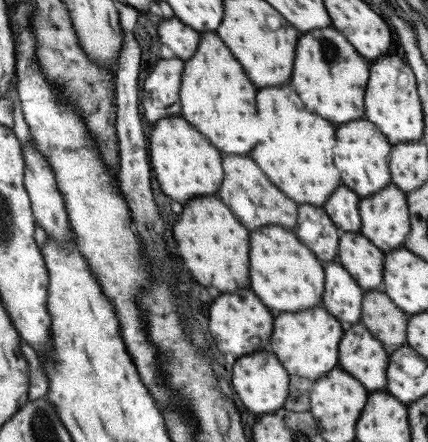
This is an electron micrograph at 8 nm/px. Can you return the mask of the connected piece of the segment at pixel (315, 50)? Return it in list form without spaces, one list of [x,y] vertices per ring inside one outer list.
[[[325,27],[317,31],[307,31],[297,39],[289,83],[295,87],[307,111],[313,111],[329,123],[339,125],[363,117],[363,89],[368,78],[368,65],[335,29]]]

